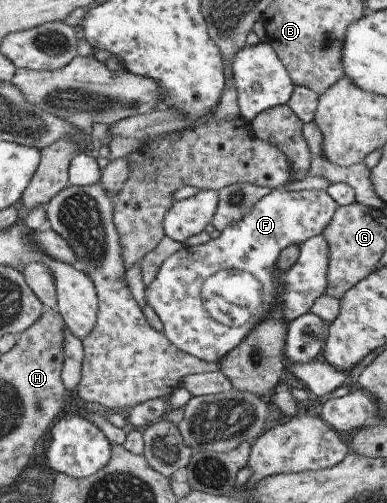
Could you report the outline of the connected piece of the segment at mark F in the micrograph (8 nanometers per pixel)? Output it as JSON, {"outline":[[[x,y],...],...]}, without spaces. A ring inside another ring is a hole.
{"outline":[[[272,189],[268,195],[259,199],[252,209],[241,219],[227,225],[218,238],[207,241],[200,245],[184,244],[178,251],[172,252],[155,271],[151,282],[145,285],[143,297],[145,303],[152,307],[160,323],[162,323],[163,334],[166,339],[175,345],[180,351],[197,357],[203,362],[220,361],[233,350],[261,321],[260,315],[248,320],[244,325],[237,328],[229,328],[208,317],[201,304],[198,295],[198,288],[209,275],[218,270],[244,270],[251,273],[263,284],[264,308],[266,314],[269,310],[279,308],[283,321],[289,324],[293,319],[309,311],[314,300],[325,291],[327,284],[327,263],[329,260],[329,249],[321,236],[321,231],[330,223],[331,215],[334,215],[336,203],[334,199],[326,193],[326,190],[299,190],[285,191]],[[296,244],[299,252],[296,261],[279,276],[275,274],[275,262],[278,254],[286,246]]]}

